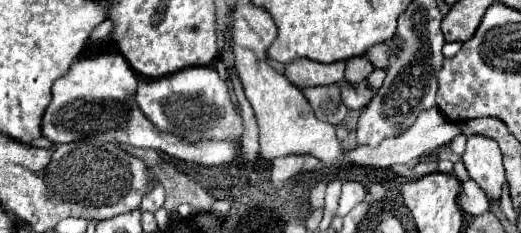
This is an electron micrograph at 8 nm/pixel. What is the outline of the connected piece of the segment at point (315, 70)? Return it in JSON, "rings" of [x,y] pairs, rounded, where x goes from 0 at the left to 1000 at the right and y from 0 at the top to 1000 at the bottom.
{"rings":[[[570,249],[555,275],[547,275],[547,326],[570,378],[612,369],[612,361],[647,361],[662,335],[662,266],[655,258],[655,266],[639,266],[639,275],[616,275],[616,266],[593,258],[593,249]]]}

